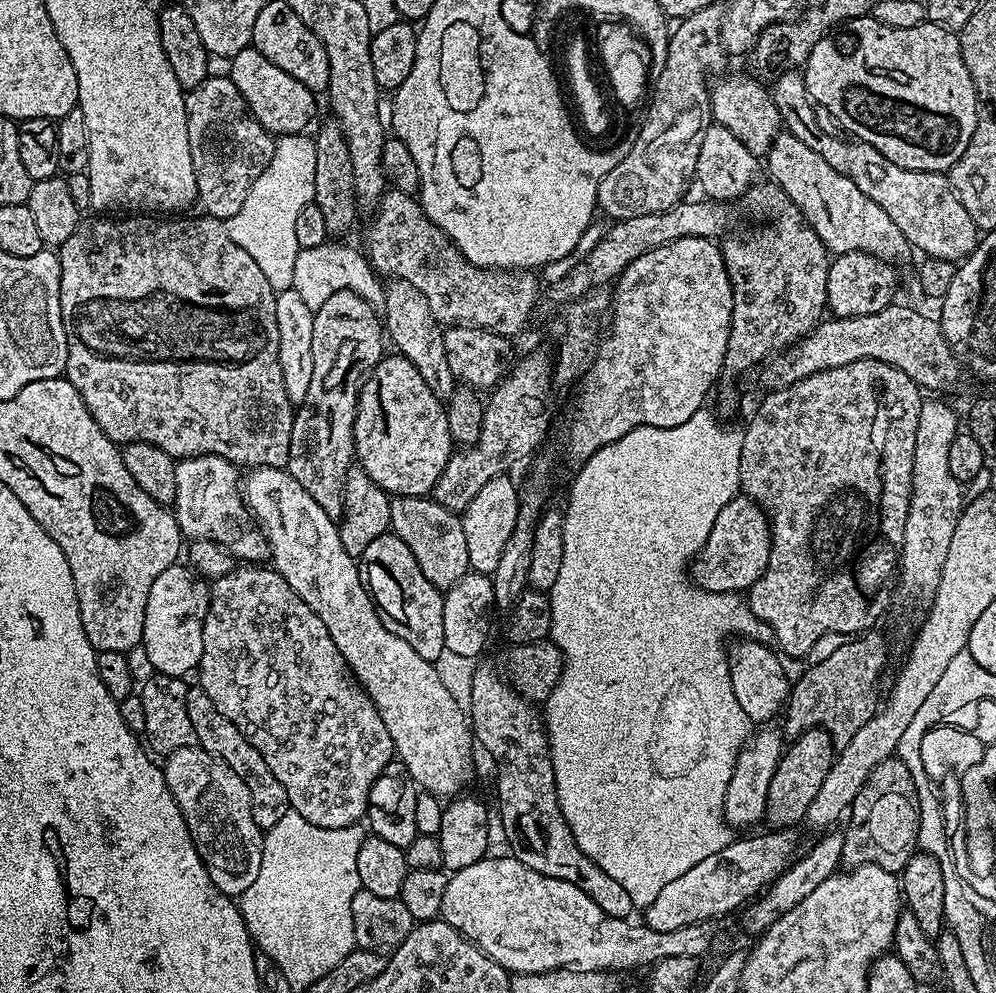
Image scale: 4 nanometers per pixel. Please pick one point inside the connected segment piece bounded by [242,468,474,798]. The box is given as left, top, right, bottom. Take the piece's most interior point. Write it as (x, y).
(430, 731)

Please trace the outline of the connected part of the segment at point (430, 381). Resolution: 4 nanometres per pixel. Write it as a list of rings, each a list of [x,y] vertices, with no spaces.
[[[395,278],[387,281],[384,289],[384,302],[382,310],[385,314],[386,336],[396,343],[395,351],[405,356],[414,366],[418,366],[418,374],[426,381],[426,386],[434,390],[434,394],[442,402],[451,398],[453,390],[458,386],[458,381],[450,370],[450,362],[446,362],[446,342],[444,341],[444,328],[439,320],[430,314],[430,306],[426,306],[426,298],[410,286],[410,282]]]

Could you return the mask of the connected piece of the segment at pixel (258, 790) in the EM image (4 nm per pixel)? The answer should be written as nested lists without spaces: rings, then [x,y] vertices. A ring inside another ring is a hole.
[[[199,686],[189,687],[186,694],[186,714],[194,726],[197,745],[222,758],[222,762],[226,762],[226,766],[230,766],[230,770],[234,770],[234,774],[238,774],[238,778],[246,782],[246,790],[250,790],[252,799],[254,822],[258,822],[262,830],[276,825],[282,819],[282,814],[290,811],[290,805],[286,786],[282,786],[282,782],[274,778],[274,770],[266,766],[266,758],[262,758],[262,754],[258,754],[258,750],[250,746],[250,742],[240,733],[238,726],[234,726],[234,722],[230,722],[230,718],[226,718],[226,714],[222,714],[218,706],[214,706],[214,701],[206,694],[206,690]]]

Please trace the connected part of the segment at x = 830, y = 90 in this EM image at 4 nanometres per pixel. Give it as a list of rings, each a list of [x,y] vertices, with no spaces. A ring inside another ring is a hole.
[[[871,14],[846,20],[825,32],[810,50],[802,75],[809,96],[845,128],[849,137],[874,146],[894,166],[944,174],[970,146],[976,125],[974,82],[966,62],[962,62],[959,35],[942,30],[942,26],[925,22],[907,30],[894,30],[894,26],[882,26]]]

